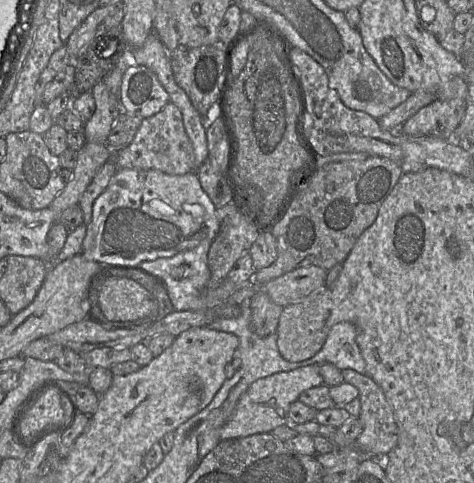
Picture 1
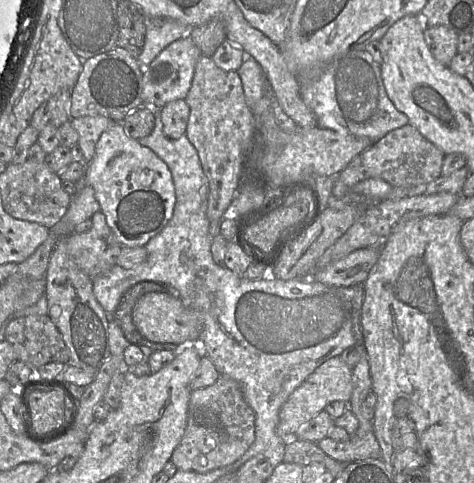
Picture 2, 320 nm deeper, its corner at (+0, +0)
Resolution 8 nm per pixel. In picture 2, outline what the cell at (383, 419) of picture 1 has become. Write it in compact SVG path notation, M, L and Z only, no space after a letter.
M373 433L364 437L351 435L347 441L335 441L328 436L317 442L319 448L329 457L342 463L350 463L367 458L380 458L381 449Z

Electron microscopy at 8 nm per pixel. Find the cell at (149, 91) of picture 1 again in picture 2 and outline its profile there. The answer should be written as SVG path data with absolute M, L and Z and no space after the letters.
M185 36L172 42L148 65L142 73L142 99L144 105L162 108L166 104L182 99L185 100L192 84L196 64L202 56L200 49L192 39Z

